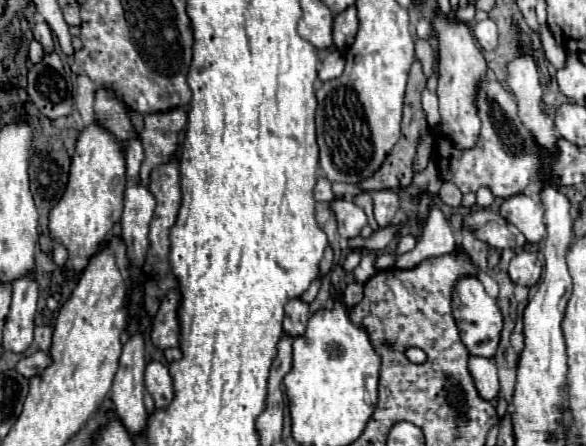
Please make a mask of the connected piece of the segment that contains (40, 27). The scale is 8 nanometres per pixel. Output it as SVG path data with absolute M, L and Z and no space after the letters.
M47 22L35 24L35 28L33 28L33 36L35 36L35 40L43 46L43 52L45 52L45 54L51 54L51 52L55 50L53 34L51 34L51 28L49 28Z

